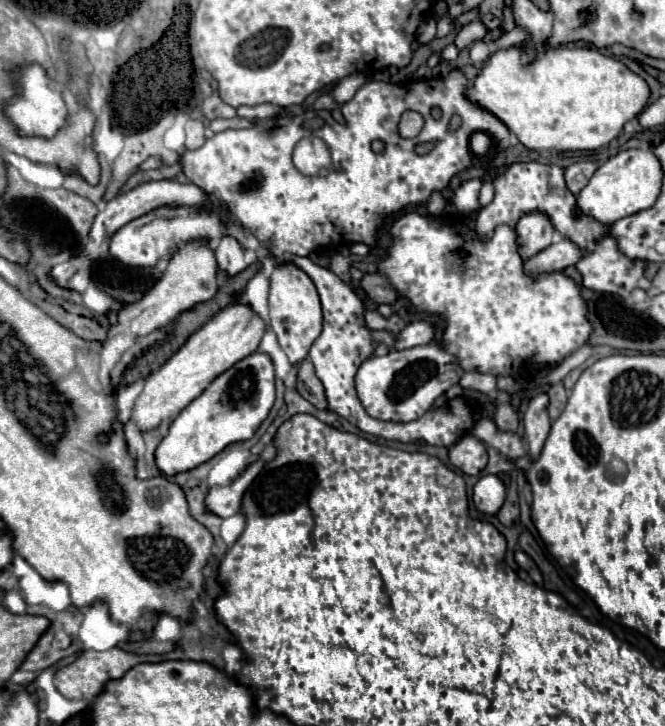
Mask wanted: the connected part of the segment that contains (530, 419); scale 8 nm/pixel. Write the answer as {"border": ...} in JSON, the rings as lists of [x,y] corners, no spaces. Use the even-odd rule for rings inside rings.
{"border":[[[540,393],[532,397],[526,413],[524,413],[524,427],[528,435],[528,447],[530,447],[530,459],[538,459],[542,445],[550,431],[550,417],[548,417],[548,395]]]}

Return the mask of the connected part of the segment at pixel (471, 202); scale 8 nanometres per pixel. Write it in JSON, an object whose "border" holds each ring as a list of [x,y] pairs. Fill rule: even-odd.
{"border":[[[470,179],[464,181],[454,193],[452,193],[452,203],[458,211],[462,213],[474,213],[480,209],[480,201],[478,201],[478,191],[480,191],[482,181],[480,179]]]}

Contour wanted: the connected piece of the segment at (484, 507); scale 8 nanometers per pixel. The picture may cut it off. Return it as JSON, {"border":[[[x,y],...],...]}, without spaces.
{"border":[[[484,475],[474,485],[472,501],[476,511],[486,515],[496,515],[504,503],[504,485],[496,475]]]}

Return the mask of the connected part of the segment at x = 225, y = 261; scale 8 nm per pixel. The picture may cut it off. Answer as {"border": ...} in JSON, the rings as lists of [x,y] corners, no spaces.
{"border":[[[230,235],[220,237],[220,241],[218,241],[218,245],[216,245],[216,261],[218,261],[218,267],[220,267],[222,271],[226,271],[230,277],[246,269],[244,249],[242,249],[240,243],[238,243],[234,237],[230,237]]]}

